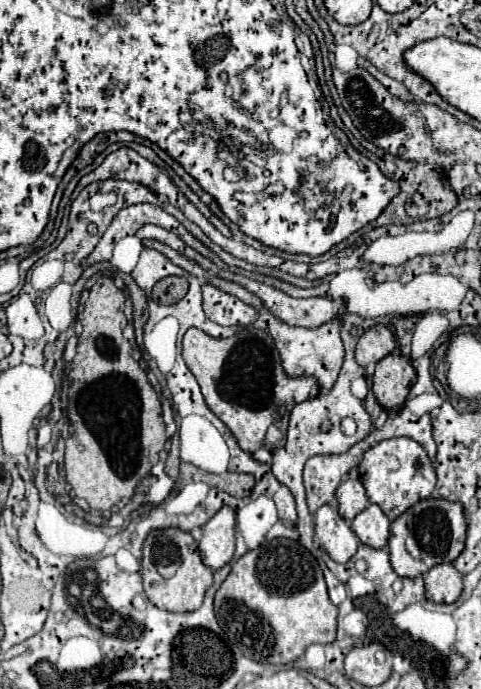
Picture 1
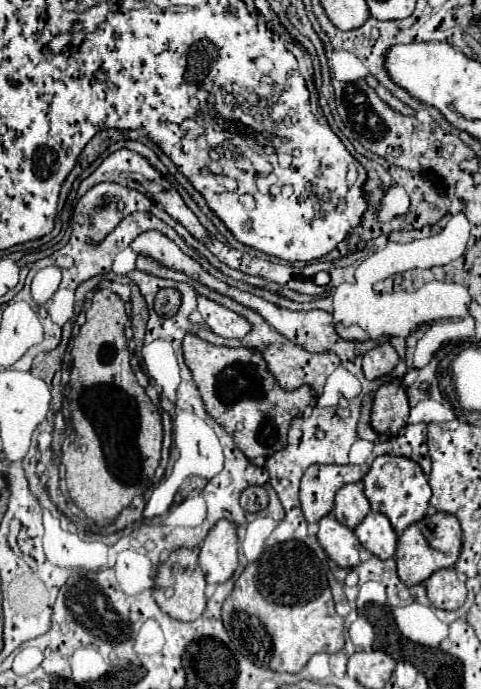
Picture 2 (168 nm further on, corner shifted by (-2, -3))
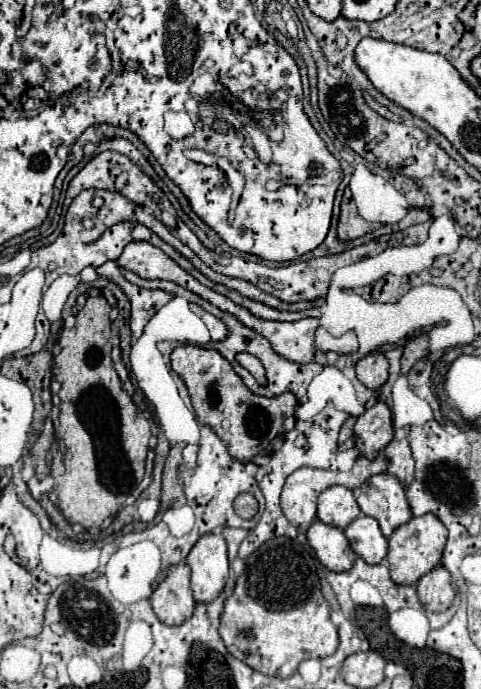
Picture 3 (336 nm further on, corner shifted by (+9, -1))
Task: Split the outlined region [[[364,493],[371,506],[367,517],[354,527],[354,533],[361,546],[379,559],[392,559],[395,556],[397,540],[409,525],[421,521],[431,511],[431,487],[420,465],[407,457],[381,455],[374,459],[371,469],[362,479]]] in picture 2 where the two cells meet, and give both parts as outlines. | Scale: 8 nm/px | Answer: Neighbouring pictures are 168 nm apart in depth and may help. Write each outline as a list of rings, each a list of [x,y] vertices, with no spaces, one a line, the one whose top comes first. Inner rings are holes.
[[[381,455],[374,459],[371,469],[362,479],[364,493],[371,506],[371,512],[383,513],[389,518],[395,532],[400,535],[409,525],[421,521],[431,511],[431,487],[420,465],[407,457]]]
[[[368,513],[367,517],[354,527],[354,533],[361,546],[373,553],[375,558],[394,558],[399,535],[383,513]]]

